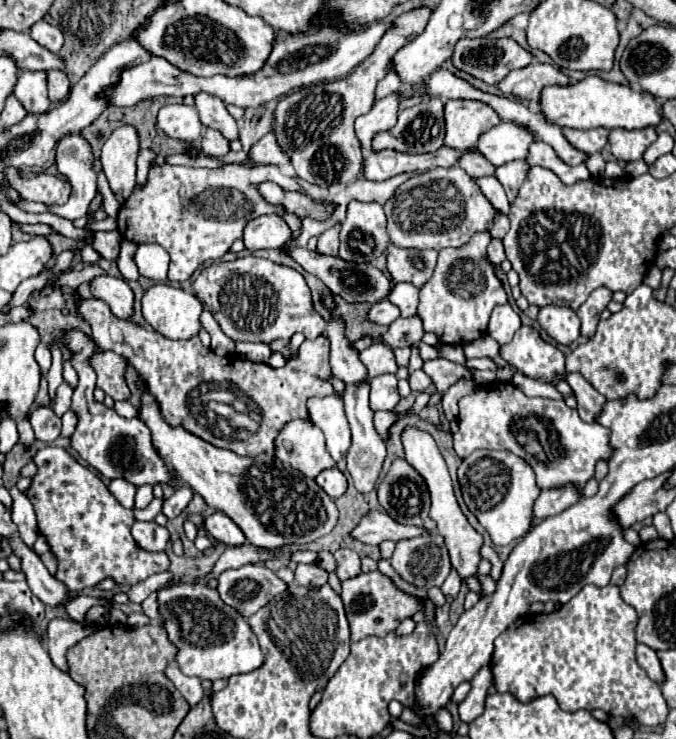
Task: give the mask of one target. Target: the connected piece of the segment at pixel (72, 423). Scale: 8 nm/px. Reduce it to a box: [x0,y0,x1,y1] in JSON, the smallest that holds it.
[61,410,77,436]

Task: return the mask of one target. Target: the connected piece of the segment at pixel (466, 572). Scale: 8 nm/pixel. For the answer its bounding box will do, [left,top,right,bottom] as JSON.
[403,430,485,596]

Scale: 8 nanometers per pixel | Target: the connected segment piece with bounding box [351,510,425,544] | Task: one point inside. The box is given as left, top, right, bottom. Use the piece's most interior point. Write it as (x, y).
(375, 527)

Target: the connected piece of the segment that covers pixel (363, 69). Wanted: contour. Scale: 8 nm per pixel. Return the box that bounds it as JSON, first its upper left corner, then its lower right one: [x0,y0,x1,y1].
[273,6,433,186]

